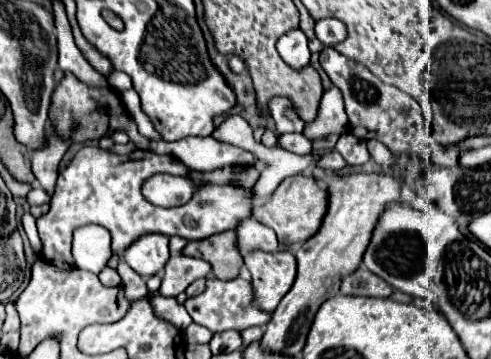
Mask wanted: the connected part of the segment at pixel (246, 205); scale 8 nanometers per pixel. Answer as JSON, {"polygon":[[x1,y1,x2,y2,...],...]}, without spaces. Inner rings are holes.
{"polygon":[[82,146,76,152,76,156,72,158,72,162,60,172,60,176,56,180,56,196,52,196,50,210,38,218,38,232,40,232,40,240,42,240,42,248,44,248,42,258,46,262,52,262,58,268,64,268,64,270,74,268,74,260,70,254,72,232,74,232,74,228,84,226,84,224,100,224,100,226,108,228,112,234,112,250,118,254,122,254,124,248,128,248,136,238,140,238,140,234,148,234,148,232,182,236,186,240,202,240,202,238,208,238,212,234,232,230,232,228,236,228,236,222,252,216,252,190,244,190,244,188,251,189,259,176,260,172,254,166,248,166,248,168,228,166,224,170,200,174,188,170,182,162,176,162,176,158,158,156,152,150,134,150,128,156,118,156,112,150,96,150,96,156,90,156,90,146],[194,182,220,182,220,184,202,184,196,188,196,194,192,196]]}

